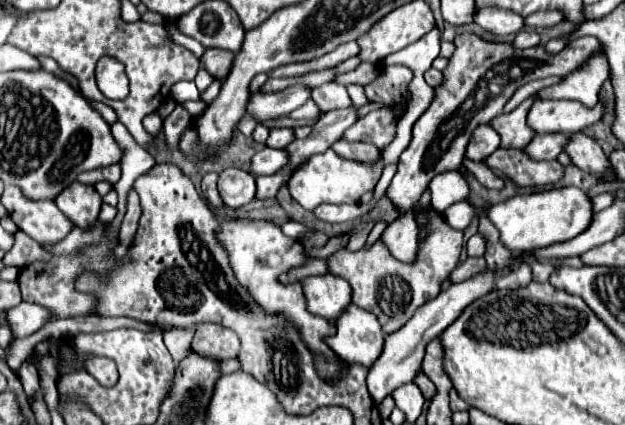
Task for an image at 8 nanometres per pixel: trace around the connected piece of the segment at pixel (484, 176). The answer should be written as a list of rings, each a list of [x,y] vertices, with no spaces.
[[[465,159],[463,165],[479,179],[481,185],[485,185],[489,189],[503,189],[505,187],[505,179],[503,177],[497,177],[485,163],[473,163],[473,161]]]

